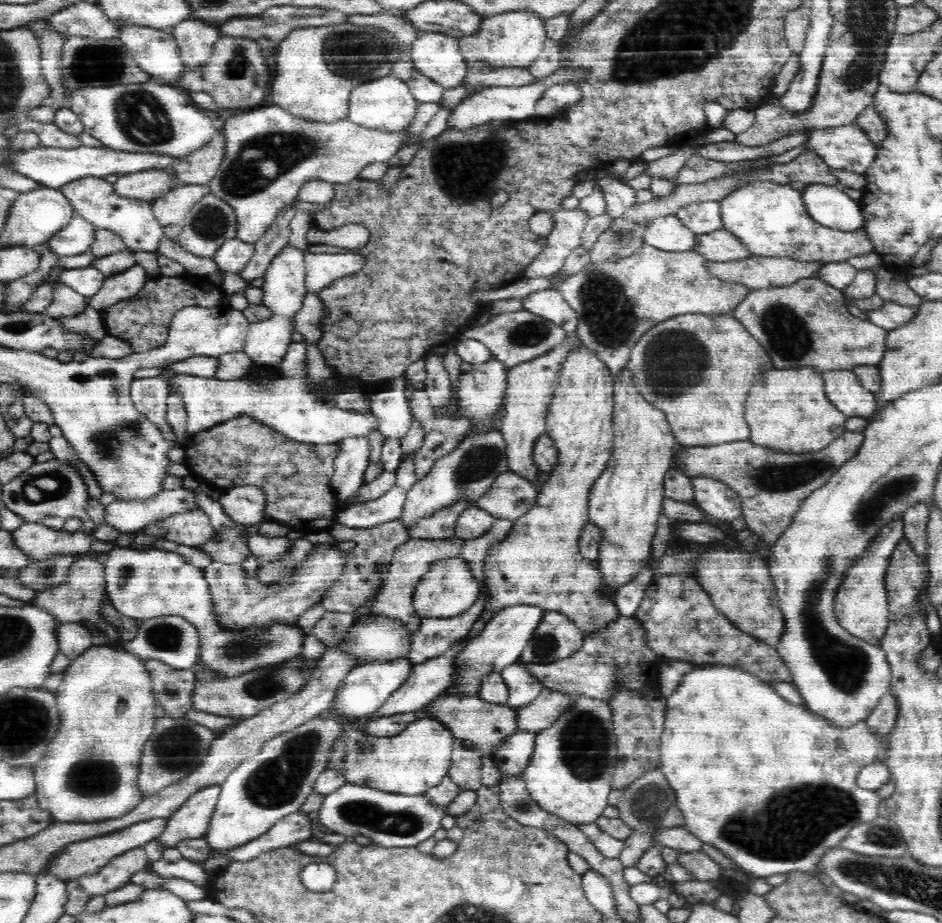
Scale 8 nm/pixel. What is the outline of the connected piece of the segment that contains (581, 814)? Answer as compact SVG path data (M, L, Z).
M579 695L570 710L556 719L550 727L538 731L536 746L523 780L529 796L546 812L576 826L592 824L608 808L608 796L612 792L612 778L617 763L617 741L613 727L612 707L606 702Z

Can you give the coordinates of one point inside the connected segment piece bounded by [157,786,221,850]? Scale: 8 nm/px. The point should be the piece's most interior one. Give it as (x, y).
(192, 820)

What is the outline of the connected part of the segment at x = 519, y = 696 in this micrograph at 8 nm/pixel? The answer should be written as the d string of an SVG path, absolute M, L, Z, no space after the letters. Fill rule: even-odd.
M522 662L507 666L500 672L509 688L508 705L515 708L531 703L543 691L543 684L532 676Z

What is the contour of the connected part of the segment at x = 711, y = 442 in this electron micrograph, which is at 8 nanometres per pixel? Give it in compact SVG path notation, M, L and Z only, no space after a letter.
M697 313L669 317L650 329L632 347L626 367L632 368L631 375L636 376L635 384L640 384L640 392L644 392L644 401L652 400L652 405L656 404L656 409L667 416L667 423L679 446L715 447L749 438L750 427L744 418L747 392L754 386L760 372L772 368L772 361L766 349L731 313Z

